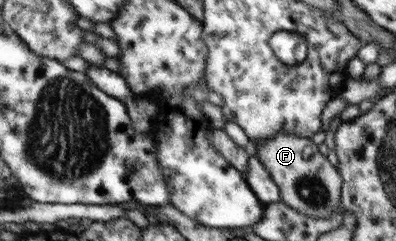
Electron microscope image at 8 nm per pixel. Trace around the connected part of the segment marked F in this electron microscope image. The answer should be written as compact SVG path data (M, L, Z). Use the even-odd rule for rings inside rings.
M279 131L275 137L267 139L265 143L256 143L256 149L250 146L250 150L270 172L273 182L279 187L282 202L286 206L298 212L298 214L314 218L314 220L330 218L334 212L339 211L343 179L337 168L330 164L324 149L314 143L311 138L300 138L293 133Z

